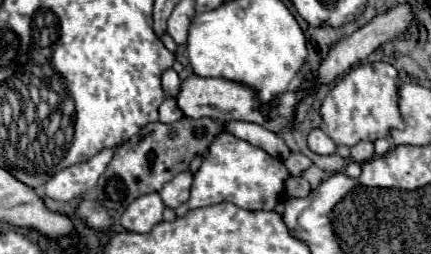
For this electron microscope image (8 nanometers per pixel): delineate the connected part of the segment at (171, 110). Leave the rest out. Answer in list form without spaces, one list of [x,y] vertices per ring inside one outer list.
[[[165,98],[163,104],[159,106],[159,122],[171,124],[175,120],[179,120],[183,116],[183,112],[179,112],[179,106],[175,104],[173,98]]]

